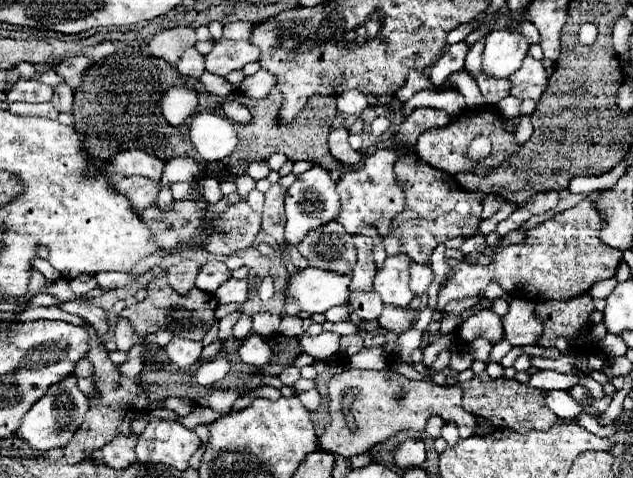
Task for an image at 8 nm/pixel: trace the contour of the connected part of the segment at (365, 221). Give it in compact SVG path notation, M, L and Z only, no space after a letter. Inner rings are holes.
M380 149L374 155L364 159L364 165L358 171L348 171L344 177L336 183L338 195L340 195L340 213L338 221L346 227L350 235L368 235L374 241L374 261L376 269L384 265L386 251L384 251L384 237L390 233L392 219L404 209L404 191L394 175L394 161L398 159L398 153L392 149Z

